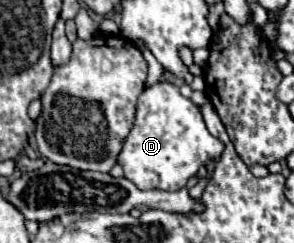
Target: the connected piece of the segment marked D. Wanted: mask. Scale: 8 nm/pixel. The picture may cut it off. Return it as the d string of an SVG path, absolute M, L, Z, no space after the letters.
M154 83L152 87L144 87L138 97L136 119L124 139L118 163L124 169L124 177L138 189L178 191L186 187L188 179L194 177L200 167L220 157L222 151L224 143L210 135L200 107L186 99L174 83Z

